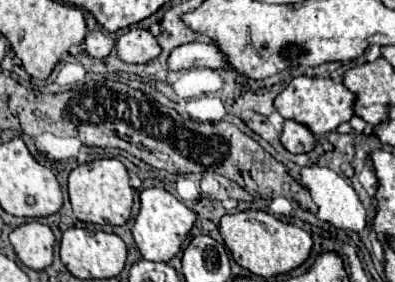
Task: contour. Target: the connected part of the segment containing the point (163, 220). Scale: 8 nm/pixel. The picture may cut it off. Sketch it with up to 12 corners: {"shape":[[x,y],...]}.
{"shape":[[161,187],[141,191],[133,225],[147,261],[171,261],[195,213]]}

